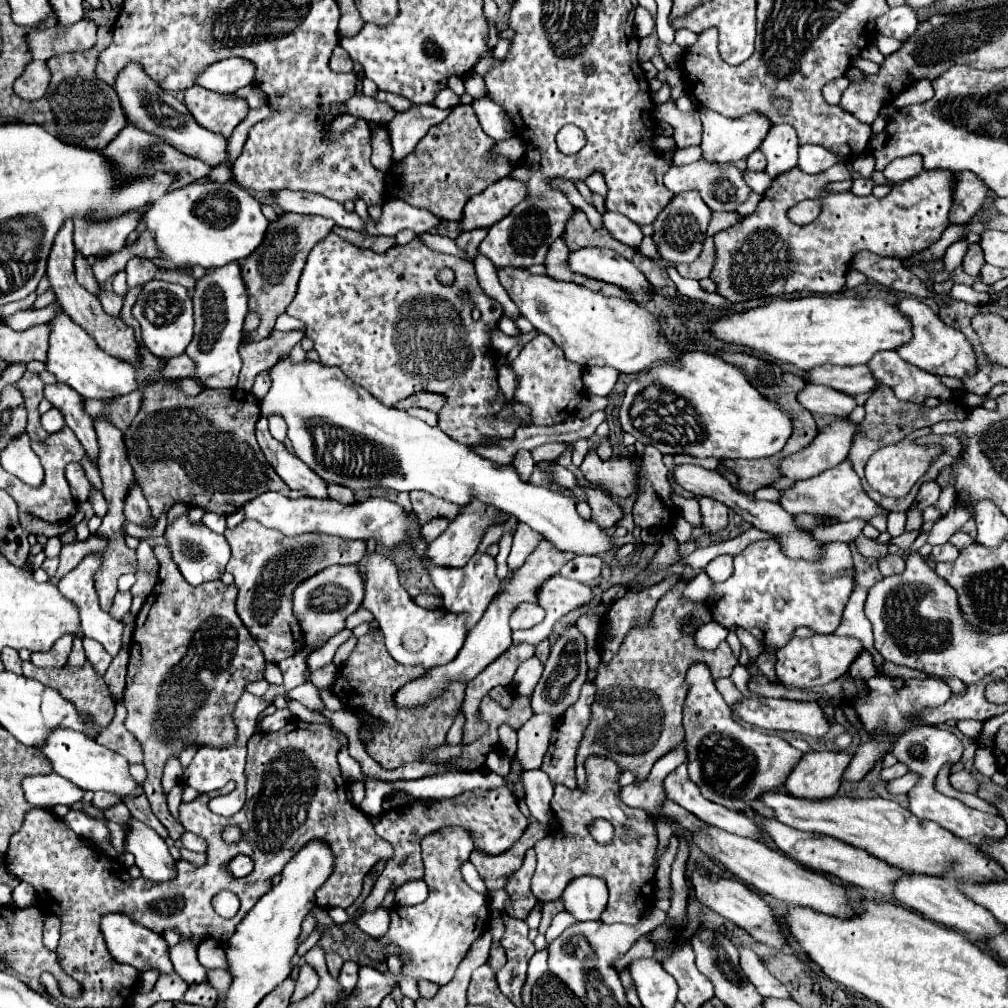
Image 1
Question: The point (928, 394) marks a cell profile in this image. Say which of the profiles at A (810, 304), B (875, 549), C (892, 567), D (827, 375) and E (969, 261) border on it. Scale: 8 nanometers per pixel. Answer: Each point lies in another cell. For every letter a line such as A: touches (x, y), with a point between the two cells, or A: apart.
A: touches (879, 350)
B: apart
C: apart
D: touches (872, 374)
E: apart

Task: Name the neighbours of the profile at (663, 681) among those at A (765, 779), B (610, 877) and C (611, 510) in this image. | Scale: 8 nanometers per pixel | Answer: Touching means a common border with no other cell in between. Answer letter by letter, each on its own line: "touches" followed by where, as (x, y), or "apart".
A: touches (687, 691)
B: touches (609, 759)
C: apart

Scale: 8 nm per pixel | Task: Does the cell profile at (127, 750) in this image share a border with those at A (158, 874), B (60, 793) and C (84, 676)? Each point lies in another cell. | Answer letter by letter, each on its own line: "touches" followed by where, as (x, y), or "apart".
A: apart
B: apart
C: touches (110, 722)

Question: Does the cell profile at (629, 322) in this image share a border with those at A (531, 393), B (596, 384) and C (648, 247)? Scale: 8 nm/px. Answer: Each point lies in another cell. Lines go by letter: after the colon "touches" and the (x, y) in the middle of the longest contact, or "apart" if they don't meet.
A: touches (562, 349)
B: touches (603, 365)
C: apart

